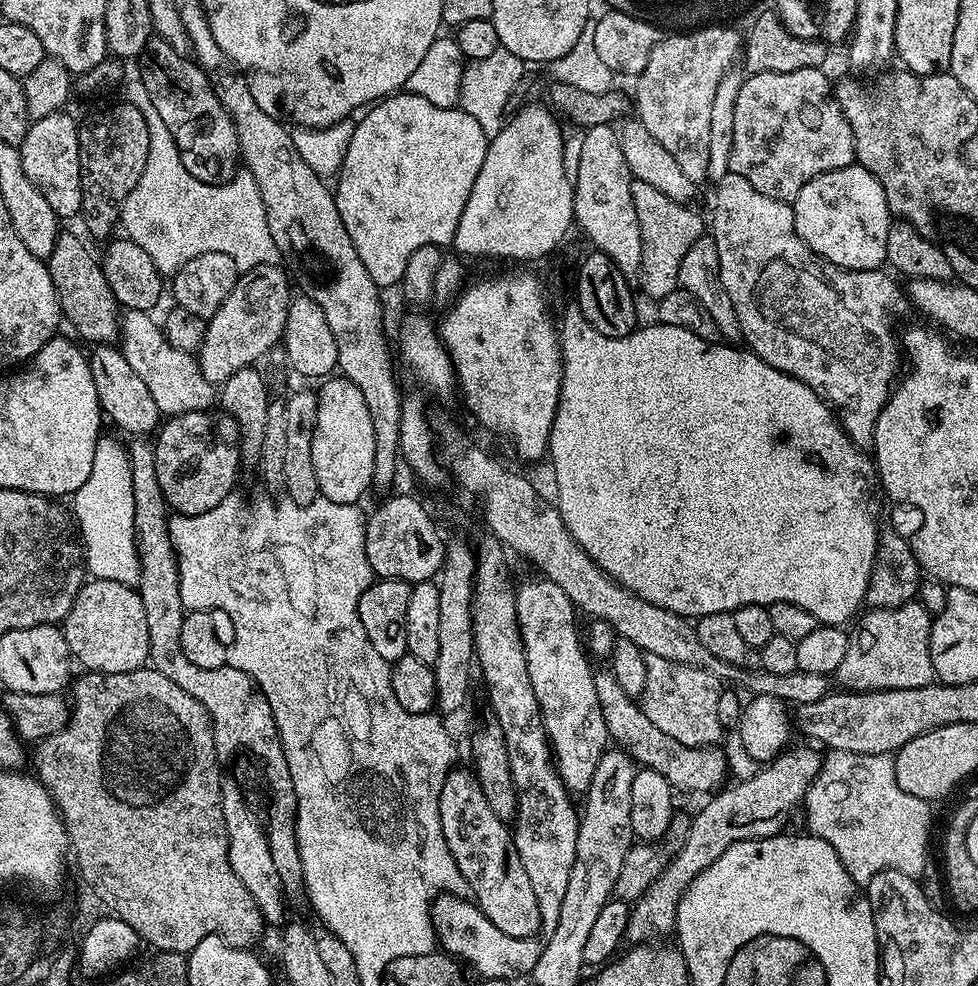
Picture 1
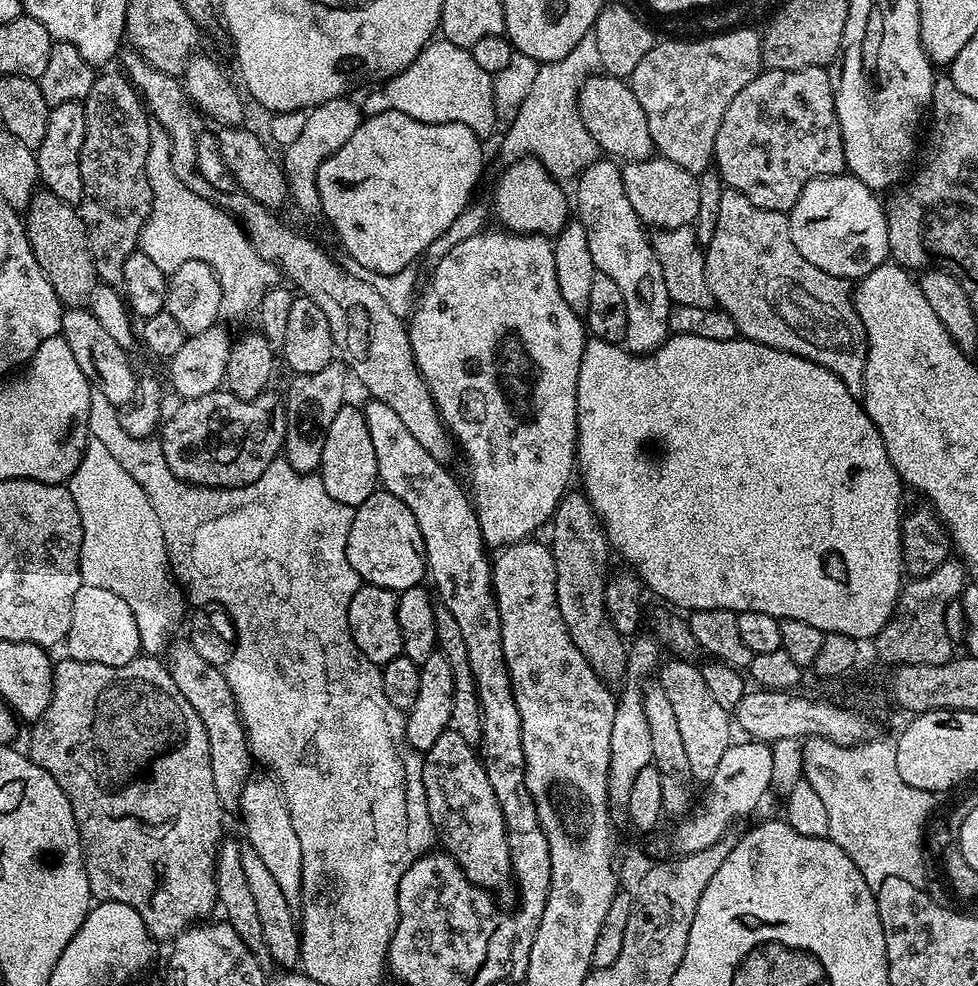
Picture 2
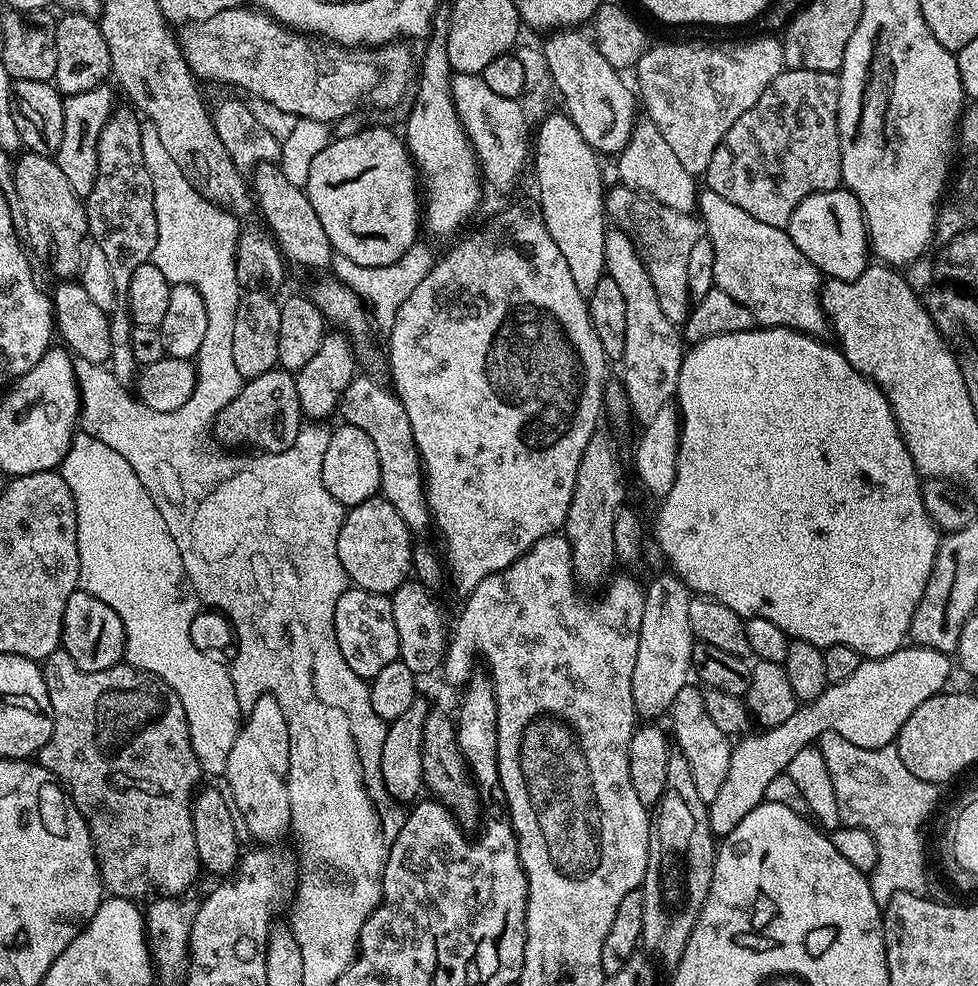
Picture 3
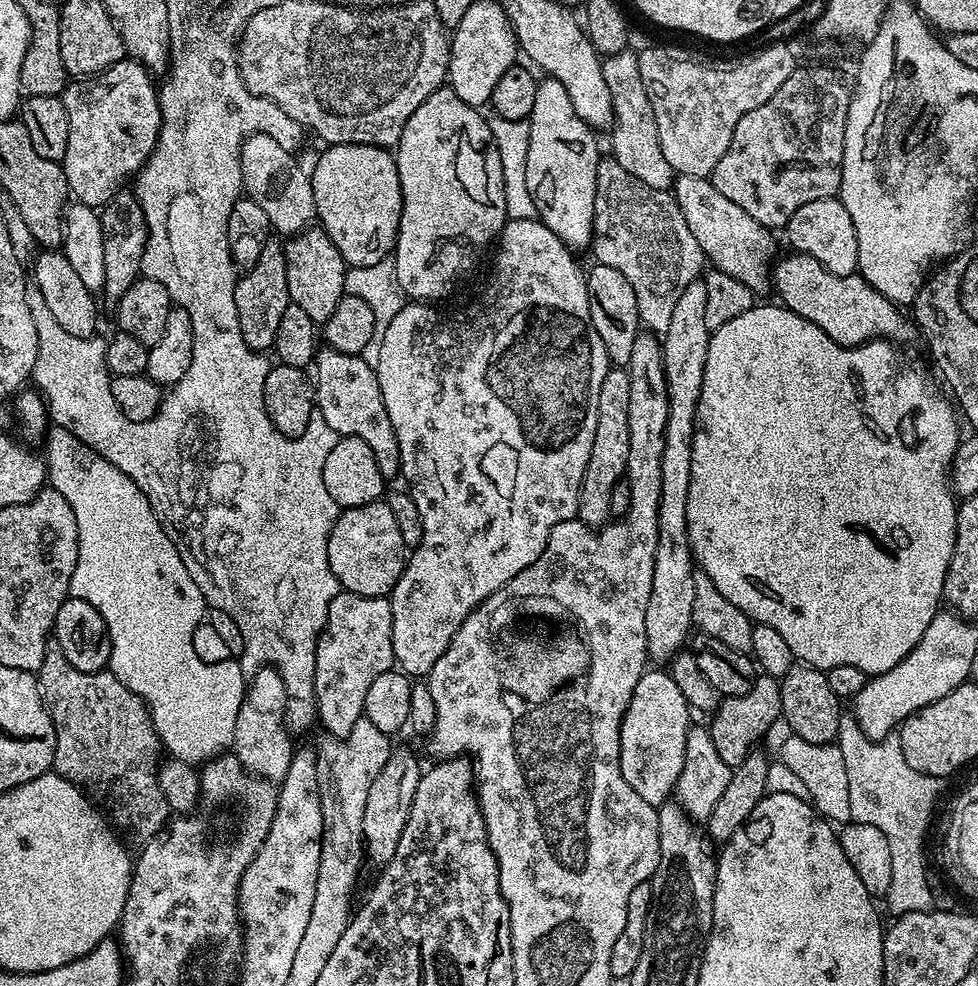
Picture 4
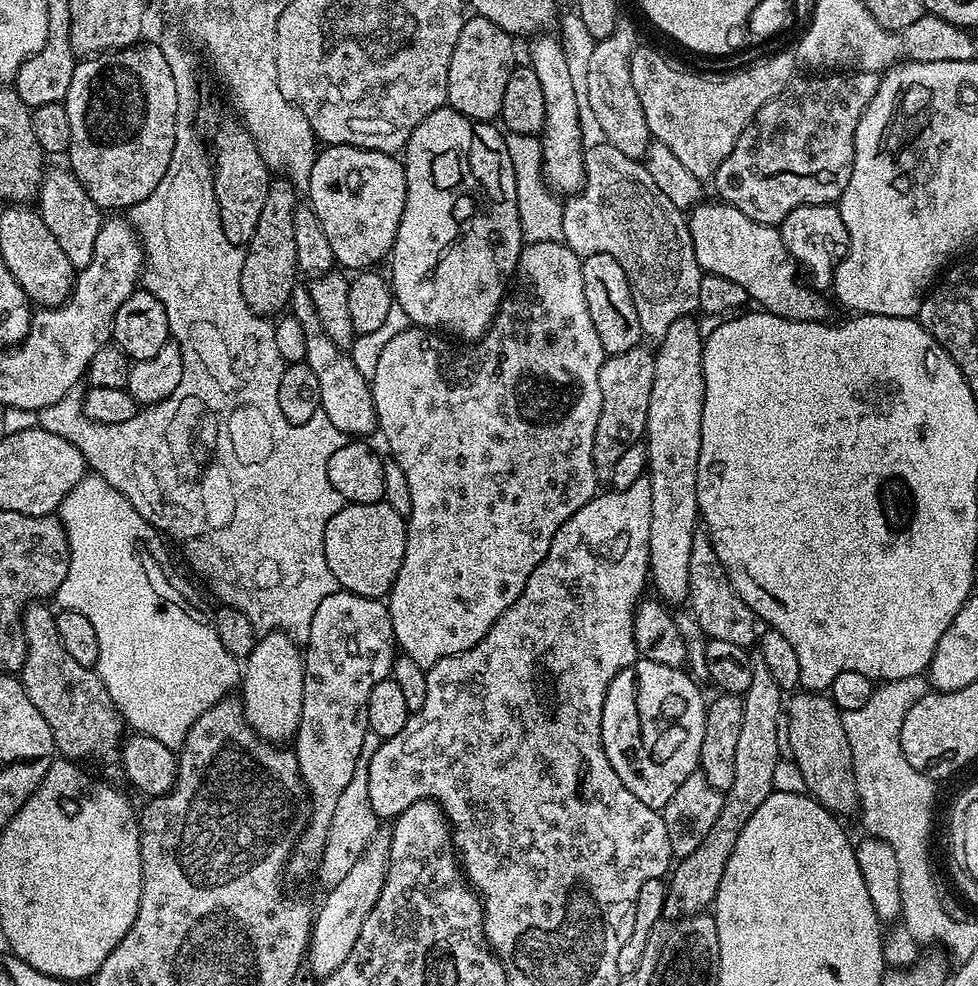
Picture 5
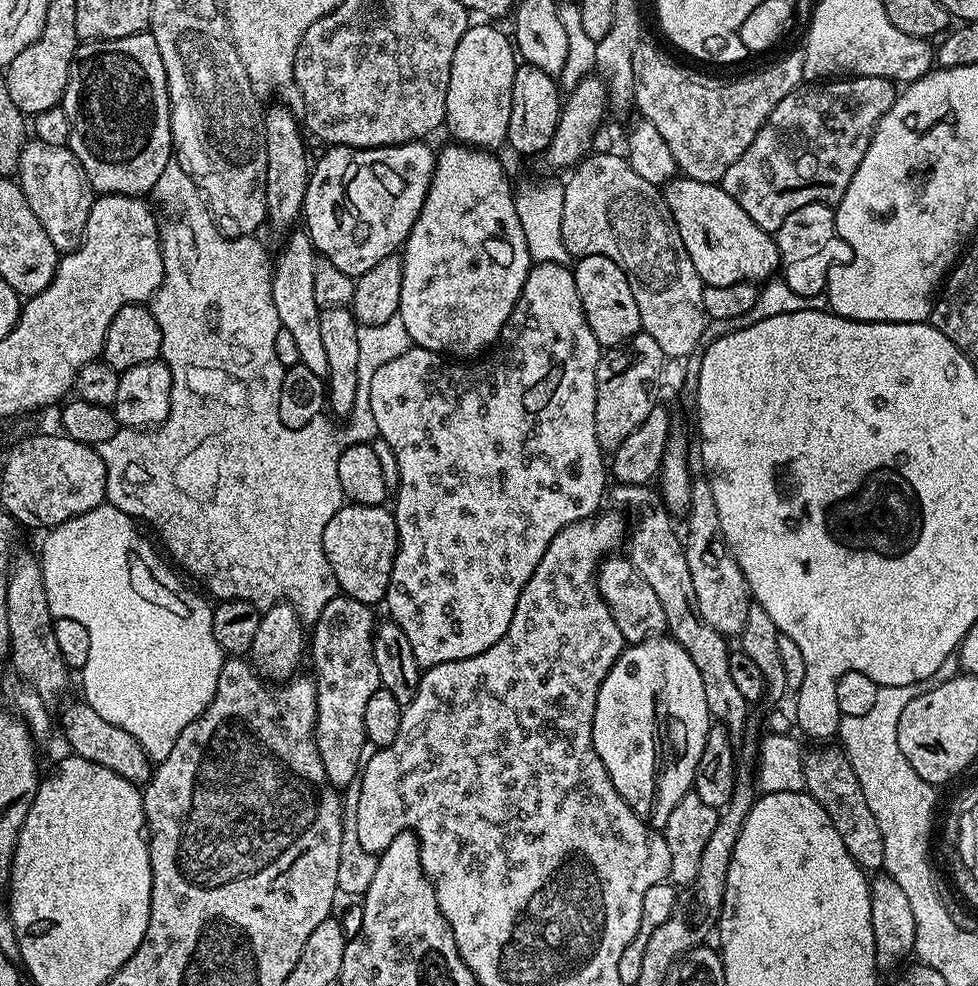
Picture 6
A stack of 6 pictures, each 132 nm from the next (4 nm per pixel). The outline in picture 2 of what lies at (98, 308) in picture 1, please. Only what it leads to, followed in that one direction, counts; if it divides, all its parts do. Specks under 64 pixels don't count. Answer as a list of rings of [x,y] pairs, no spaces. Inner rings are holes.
[[[37,191],[26,209],[26,227],[34,258],[38,258],[42,270],[48,275],[50,286],[54,286],[61,305],[68,308],[87,305],[98,287],[98,279],[88,245],[87,228],[77,205],[62,202],[62,198],[53,192]]]

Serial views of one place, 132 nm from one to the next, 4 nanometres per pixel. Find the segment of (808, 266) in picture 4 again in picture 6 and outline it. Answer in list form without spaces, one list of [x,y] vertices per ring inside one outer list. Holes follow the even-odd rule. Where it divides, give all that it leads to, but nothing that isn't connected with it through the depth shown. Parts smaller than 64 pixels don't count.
[[[673,178],[663,185],[662,195],[682,234],[682,246],[707,286],[734,286],[743,280],[764,282],[777,275],[780,252],[769,229],[756,224],[720,184],[703,184],[687,178]]]

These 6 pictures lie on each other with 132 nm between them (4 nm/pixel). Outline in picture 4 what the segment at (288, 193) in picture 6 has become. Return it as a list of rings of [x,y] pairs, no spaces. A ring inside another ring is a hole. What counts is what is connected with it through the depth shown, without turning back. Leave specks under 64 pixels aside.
[[[269,238],[264,241],[256,260],[247,269],[248,272],[239,277],[234,290],[234,306],[238,308],[238,326],[242,330],[242,338],[246,346],[263,353],[276,343],[278,321],[289,304],[288,287],[286,286],[286,258],[284,244],[279,239]]]

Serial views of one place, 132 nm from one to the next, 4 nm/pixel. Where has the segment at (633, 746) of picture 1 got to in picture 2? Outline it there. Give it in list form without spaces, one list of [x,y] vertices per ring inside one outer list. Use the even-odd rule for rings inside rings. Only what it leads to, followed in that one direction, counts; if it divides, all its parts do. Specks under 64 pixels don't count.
[[[580,490],[565,492],[558,502],[556,513],[552,515],[551,528],[552,540],[550,539],[550,547],[554,558],[554,566],[556,567],[556,605],[562,614],[562,622],[566,626],[574,646],[578,646],[582,658],[586,658],[586,662],[590,662],[590,666],[598,674],[598,678],[609,685],[619,685],[628,675],[628,648],[626,647],[625,637],[620,636],[618,630],[614,630],[614,622],[610,622],[610,614],[606,614],[604,586],[606,573],[609,571],[608,552],[610,556],[610,545],[608,535],[605,534],[604,527],[596,517],[592,503]]]

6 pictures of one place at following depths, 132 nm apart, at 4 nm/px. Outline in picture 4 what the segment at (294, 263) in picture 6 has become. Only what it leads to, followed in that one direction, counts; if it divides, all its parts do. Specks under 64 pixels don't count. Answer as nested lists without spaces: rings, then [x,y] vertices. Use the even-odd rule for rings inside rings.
[[[324,346],[317,351],[314,361],[314,404],[319,419],[330,426],[333,434],[351,434],[362,438],[374,453],[374,462],[385,478],[400,472],[400,451],[394,426],[390,426],[390,414],[382,402],[382,390],[378,386],[375,368],[363,361],[361,355],[351,356]]]

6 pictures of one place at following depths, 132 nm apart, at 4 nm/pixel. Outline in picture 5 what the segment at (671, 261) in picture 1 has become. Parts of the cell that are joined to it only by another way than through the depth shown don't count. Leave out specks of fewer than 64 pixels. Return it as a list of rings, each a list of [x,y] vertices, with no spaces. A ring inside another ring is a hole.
[[[627,18],[617,23],[614,34],[595,41],[587,67],[587,93],[590,94],[591,109],[602,126],[607,143],[614,146],[614,150],[622,150],[626,158],[640,160],[648,153],[648,146],[654,138],[646,126],[642,102],[638,102],[638,93],[630,79],[630,58],[637,46],[636,28]]]

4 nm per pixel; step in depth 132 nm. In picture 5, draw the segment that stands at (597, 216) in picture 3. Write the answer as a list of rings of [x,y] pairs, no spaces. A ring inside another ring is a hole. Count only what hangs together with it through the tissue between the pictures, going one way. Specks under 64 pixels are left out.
[[[552,34],[533,37],[528,46],[528,66],[534,70],[545,97],[546,121],[540,133],[543,146],[543,174],[549,187],[558,194],[574,194],[584,183],[584,147],[581,140],[579,110],[567,54],[560,40]]]

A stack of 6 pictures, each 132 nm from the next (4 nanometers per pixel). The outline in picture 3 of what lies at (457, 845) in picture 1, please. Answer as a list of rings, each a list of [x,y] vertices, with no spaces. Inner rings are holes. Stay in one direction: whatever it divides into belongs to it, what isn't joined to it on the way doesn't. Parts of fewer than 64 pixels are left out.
[[[429,710],[422,726],[422,774],[424,784],[433,797],[451,810],[461,825],[476,820],[476,792],[478,788],[466,771],[466,761],[456,744],[456,720],[444,712]]]

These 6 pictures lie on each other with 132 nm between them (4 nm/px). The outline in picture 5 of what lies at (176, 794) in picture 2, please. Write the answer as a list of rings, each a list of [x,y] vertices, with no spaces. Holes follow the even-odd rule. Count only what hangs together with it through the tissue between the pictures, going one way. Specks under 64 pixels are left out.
[[[33,602],[25,607],[22,614],[28,649],[18,679],[24,685],[30,702],[34,702],[42,718],[46,718],[46,726],[50,726],[57,753],[63,759],[73,762],[88,759],[115,761],[126,732],[124,718],[101,682],[99,672],[78,666],[78,662],[70,658],[66,646],[62,646],[62,638],[58,638],[56,612],[48,609],[48,606],[44,602]]]

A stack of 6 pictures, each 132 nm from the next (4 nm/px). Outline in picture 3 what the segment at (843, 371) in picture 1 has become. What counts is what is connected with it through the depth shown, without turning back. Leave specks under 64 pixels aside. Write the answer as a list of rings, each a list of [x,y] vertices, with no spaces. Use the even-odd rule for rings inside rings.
[[[707,190],[699,193],[699,212],[703,231],[714,246],[715,287],[726,290],[730,298],[745,304],[750,314],[754,314],[756,324],[765,328],[793,328],[795,332],[809,334],[820,334],[826,328],[824,307],[820,304],[822,273],[808,261],[802,250],[798,250],[798,246],[794,246],[785,229],[766,226],[764,220],[753,218],[746,210],[734,206],[734,202],[726,202],[726,198]]]

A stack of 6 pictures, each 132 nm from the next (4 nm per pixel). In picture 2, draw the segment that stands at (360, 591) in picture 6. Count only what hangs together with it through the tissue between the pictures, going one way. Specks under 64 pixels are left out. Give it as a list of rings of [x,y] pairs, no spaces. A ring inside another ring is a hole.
[[[377,490],[359,504],[346,538],[346,558],[363,583],[382,586],[397,594],[417,587],[426,576],[422,530],[418,530],[418,522],[414,522],[414,514],[410,514],[406,502]]]

